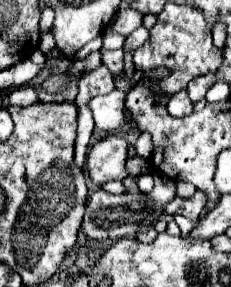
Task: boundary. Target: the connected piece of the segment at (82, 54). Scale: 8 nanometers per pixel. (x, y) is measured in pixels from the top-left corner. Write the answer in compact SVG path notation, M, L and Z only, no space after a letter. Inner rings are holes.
M102 34L98 36L98 40L88 42L78 52L76 52L75 60L82 60L82 58L85 58L88 54L90 54L90 52L99 51L100 46L102 46Z

